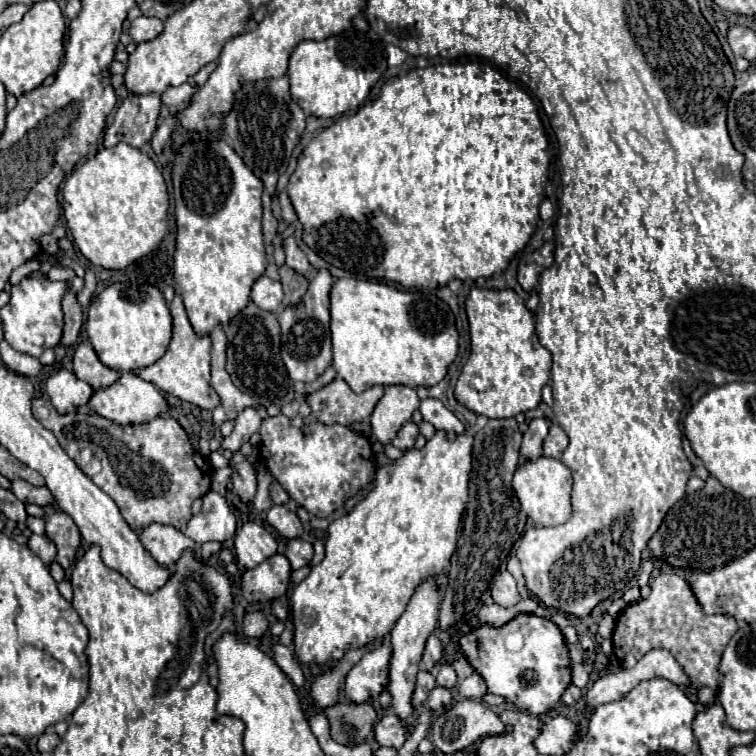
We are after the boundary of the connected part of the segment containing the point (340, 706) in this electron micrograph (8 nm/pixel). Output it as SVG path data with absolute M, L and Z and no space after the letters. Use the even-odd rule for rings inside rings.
M336 703L324 709L330 723L330 735L342 745L360 745L372 733L376 711L368 703Z

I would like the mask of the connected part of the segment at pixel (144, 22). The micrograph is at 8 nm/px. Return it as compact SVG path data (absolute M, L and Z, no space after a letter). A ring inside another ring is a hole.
M138 17L132 21L130 25L130 35L136 43L142 43L142 41L150 41L154 37L158 37L164 29L164 23L156 17Z

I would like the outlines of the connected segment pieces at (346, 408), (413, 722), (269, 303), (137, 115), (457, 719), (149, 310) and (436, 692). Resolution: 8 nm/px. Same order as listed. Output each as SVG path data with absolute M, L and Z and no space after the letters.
M336 377L322 389L308 393L306 401L316 421L352 425L372 415L382 393L384 393L382 385L374 385L364 393L354 393L344 379Z
M434 579L420 583L414 597L410 599L406 611L396 621L394 629L390 631L390 647L392 647L392 659L388 665L388 691L392 695L390 709L400 717L400 721L406 725L408 733L418 725L418 713L412 705L412 693L416 685L416 673L420 669L420 659L424 653L424 643L428 635L432 635L434 627L438 625L438 607L440 607L440 593L434 583Z
M262 275L254 287L252 287L252 295L250 299L264 311L278 311L282 305L282 285L280 281L272 281L270 277Z
M128 95L118 107L112 125L104 131L102 145L114 147L124 141L132 147L142 147L158 127L160 95Z
M476 699L454 703L444 715L438 715L432 723L434 745L446 755L466 749L480 737L498 735L504 731L504 723L500 721L500 717Z
M112 283L90 303L86 333L106 367L114 371L138 371L156 363L166 353L172 337L172 317L158 287L146 287L142 297L138 285Z
M434 687L426 699L426 705L434 711L434 713L442 713L452 705L452 693L444 687Z

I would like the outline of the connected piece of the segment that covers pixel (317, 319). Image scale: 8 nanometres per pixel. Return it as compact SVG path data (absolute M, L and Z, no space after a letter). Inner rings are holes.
M320 269L308 285L308 291L300 299L296 307L284 307L276 315L282 339L280 339L280 355L284 359L286 371L292 381L312 383L316 377L324 373L324 369L332 363L332 349L330 349L330 301L328 293L332 287L332 275L328 269Z

